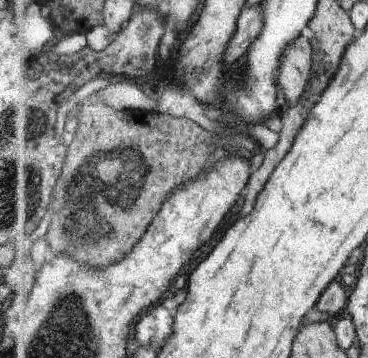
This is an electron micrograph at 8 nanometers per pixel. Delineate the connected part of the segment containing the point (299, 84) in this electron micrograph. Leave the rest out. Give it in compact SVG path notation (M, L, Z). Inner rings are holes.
M299 37L285 52L280 70L280 83L291 105L297 104L313 78L314 48L309 40Z

